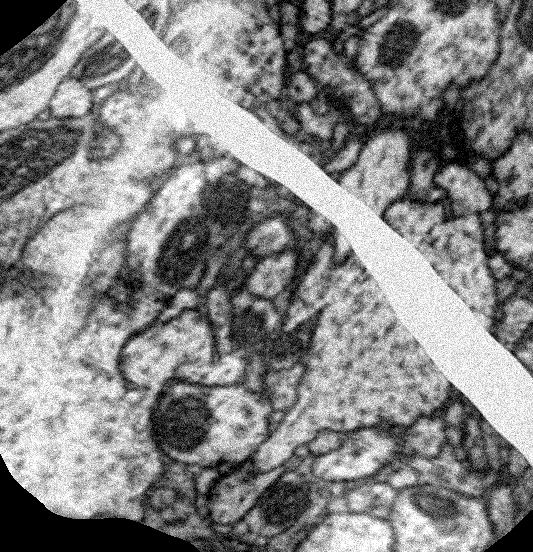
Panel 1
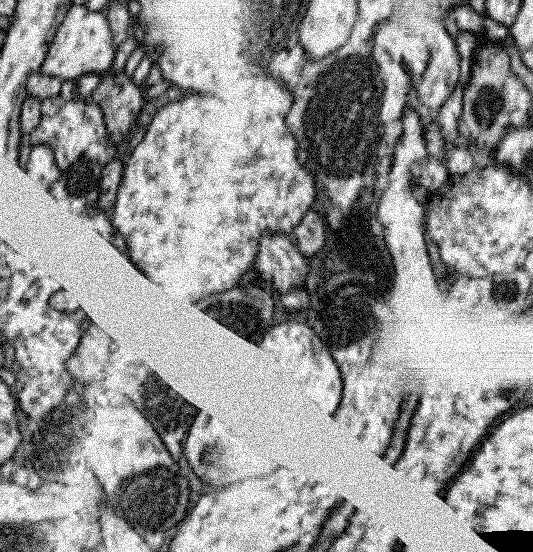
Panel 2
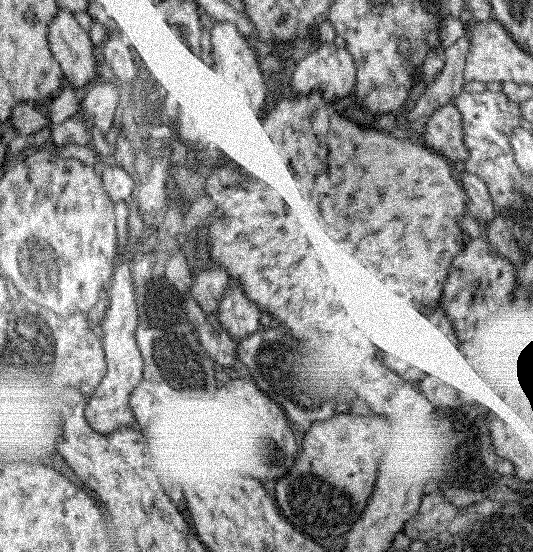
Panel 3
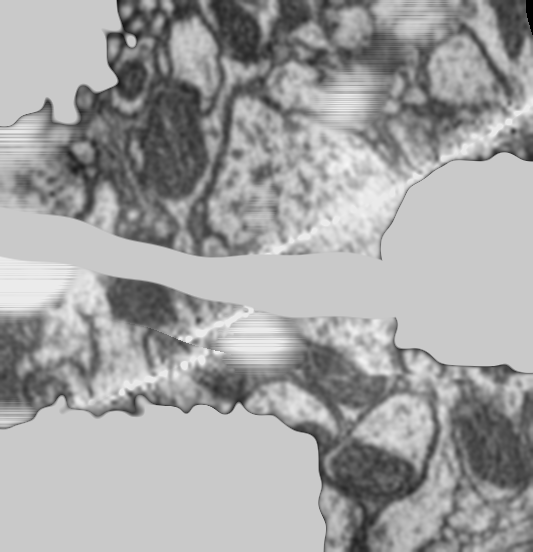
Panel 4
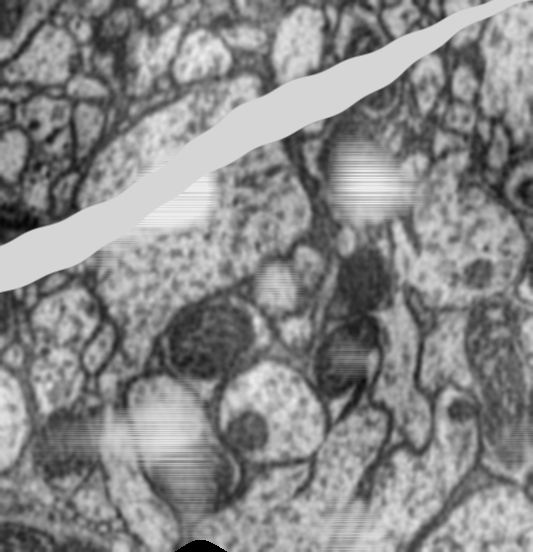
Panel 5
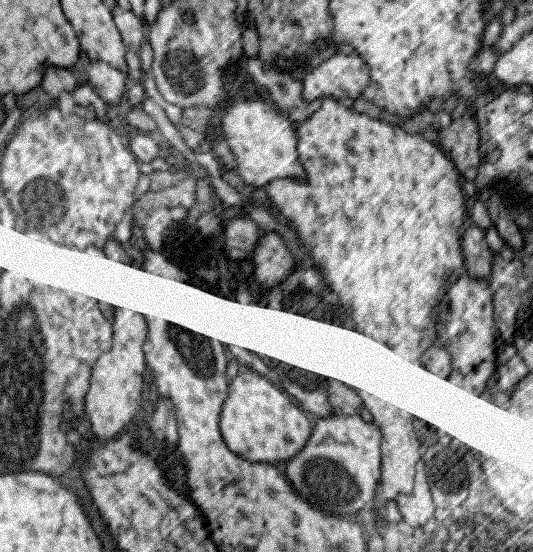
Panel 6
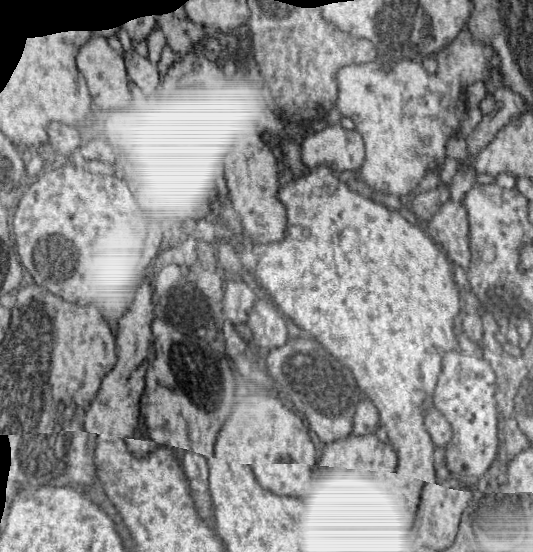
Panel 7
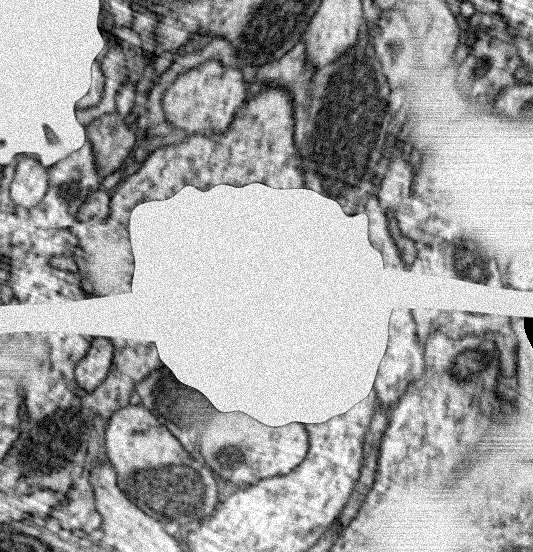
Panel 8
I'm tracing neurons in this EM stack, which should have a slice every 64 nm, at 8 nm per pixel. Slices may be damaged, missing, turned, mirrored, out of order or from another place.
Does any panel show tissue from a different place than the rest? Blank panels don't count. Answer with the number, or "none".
none

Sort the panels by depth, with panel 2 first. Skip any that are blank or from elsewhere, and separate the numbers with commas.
2, 8, 4, 5, 3, 7, 6, 1

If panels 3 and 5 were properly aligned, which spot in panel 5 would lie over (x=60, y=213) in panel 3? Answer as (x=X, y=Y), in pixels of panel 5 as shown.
(x=453, y=237)

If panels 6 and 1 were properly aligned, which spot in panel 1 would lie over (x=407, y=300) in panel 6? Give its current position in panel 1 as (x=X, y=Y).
(x=346, y=394)

